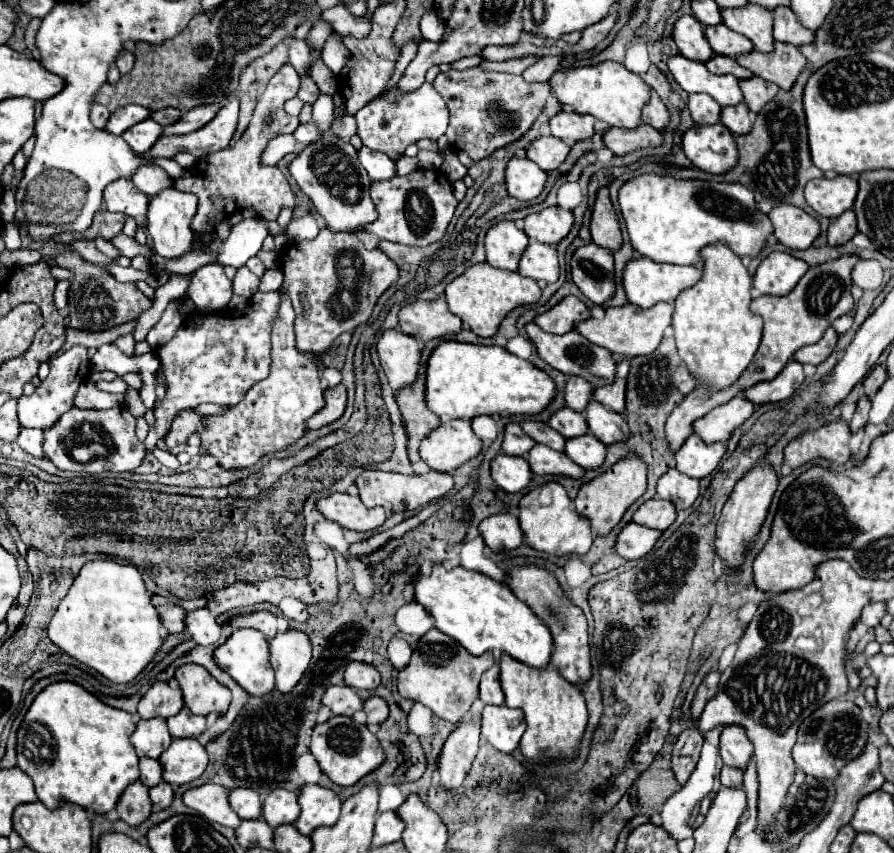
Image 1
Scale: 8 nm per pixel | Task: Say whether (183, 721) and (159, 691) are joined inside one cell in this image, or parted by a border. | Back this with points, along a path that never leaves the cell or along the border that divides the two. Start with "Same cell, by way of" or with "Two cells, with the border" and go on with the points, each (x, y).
Two cells, with the border (167, 719), (170, 718), (170, 716), (175, 716), (176, 714), (178, 714), (178, 712), (180, 712), (180, 710), (182, 710), (182, 708), (185, 705)

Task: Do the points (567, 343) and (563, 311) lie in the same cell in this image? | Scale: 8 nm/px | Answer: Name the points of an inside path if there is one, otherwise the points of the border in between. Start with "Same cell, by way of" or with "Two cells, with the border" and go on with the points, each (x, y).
Two cells, with the border (534, 322), (540, 328), (542, 328), (544, 332), (549, 332), (550, 334), (562, 335), (566, 334), (566, 332), (570, 332), (570, 330), (574, 330)

